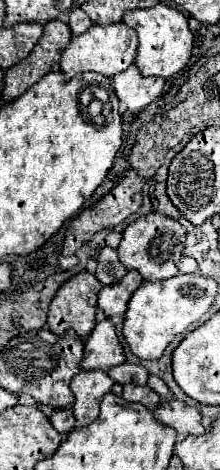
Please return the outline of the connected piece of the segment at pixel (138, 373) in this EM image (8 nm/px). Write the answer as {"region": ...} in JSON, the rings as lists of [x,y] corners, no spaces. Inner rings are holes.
{"region":[[[122,363],[114,369],[108,371],[110,377],[120,383],[120,385],[126,385],[126,383],[134,383],[134,385],[146,385],[148,381],[148,371],[146,367],[142,365],[134,365],[134,363]]]}

